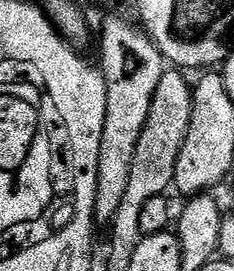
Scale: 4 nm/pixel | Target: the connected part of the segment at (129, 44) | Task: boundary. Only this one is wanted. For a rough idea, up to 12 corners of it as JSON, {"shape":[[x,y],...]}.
{"shape":[[142,25],[103,26],[105,132],[95,220],[125,200],[165,69]]}

